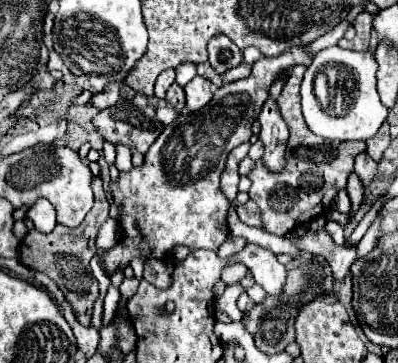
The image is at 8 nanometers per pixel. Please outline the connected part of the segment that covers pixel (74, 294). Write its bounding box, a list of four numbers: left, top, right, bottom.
[18,177,110,325]

